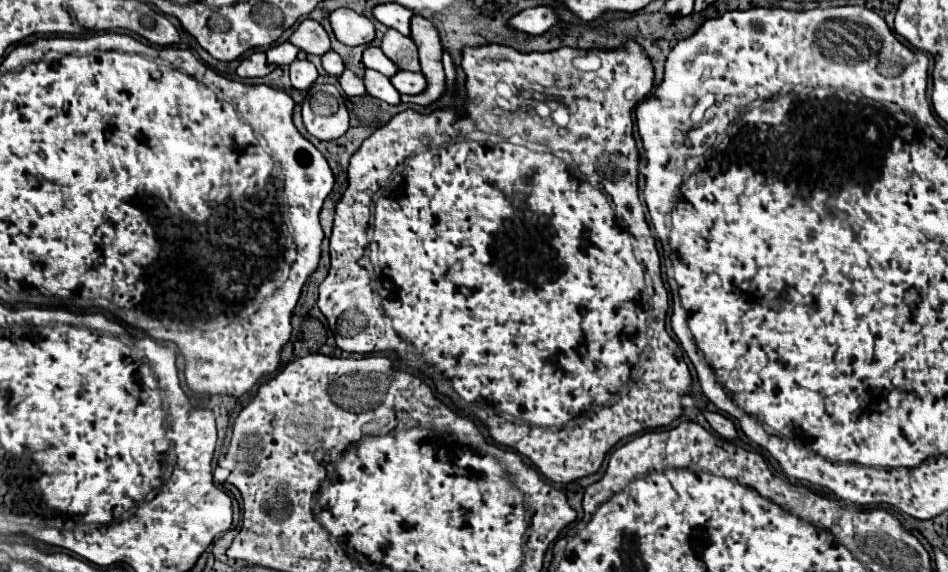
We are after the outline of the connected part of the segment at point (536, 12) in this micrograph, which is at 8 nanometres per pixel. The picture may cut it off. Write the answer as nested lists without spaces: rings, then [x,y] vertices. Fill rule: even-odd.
[[[538,5],[532,9],[524,9],[510,19],[510,27],[530,35],[542,35],[554,23],[558,23],[558,13],[550,5]]]

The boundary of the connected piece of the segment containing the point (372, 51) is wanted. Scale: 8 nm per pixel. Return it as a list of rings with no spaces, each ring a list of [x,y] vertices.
[[[368,45],[368,47],[364,49],[362,63],[364,63],[368,69],[374,69],[374,71],[386,75],[386,77],[392,77],[392,75],[398,71],[398,67],[382,53],[382,49],[380,49],[380,47],[372,47],[372,45]]]

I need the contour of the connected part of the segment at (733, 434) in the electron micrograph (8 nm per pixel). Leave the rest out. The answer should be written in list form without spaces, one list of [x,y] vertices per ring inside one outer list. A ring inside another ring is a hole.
[[[704,411],[704,417],[708,419],[708,423],[712,425],[712,429],[722,435],[724,439],[728,441],[734,441],[738,437],[738,431],[736,431],[736,425],[732,419],[720,415],[720,413],[710,413],[710,411]]]

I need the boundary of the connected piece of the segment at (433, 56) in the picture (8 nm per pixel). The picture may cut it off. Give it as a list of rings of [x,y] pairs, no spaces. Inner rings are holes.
[[[414,15],[412,17],[412,33],[410,33],[412,41],[418,47],[420,53],[420,65],[422,65],[422,73],[428,81],[428,89],[424,89],[424,93],[418,95],[402,95],[400,99],[404,103],[418,103],[418,105],[430,105],[432,101],[436,101],[444,87],[444,69],[442,69],[442,45],[440,45],[440,35],[436,31],[436,27],[432,25],[432,21]]]

